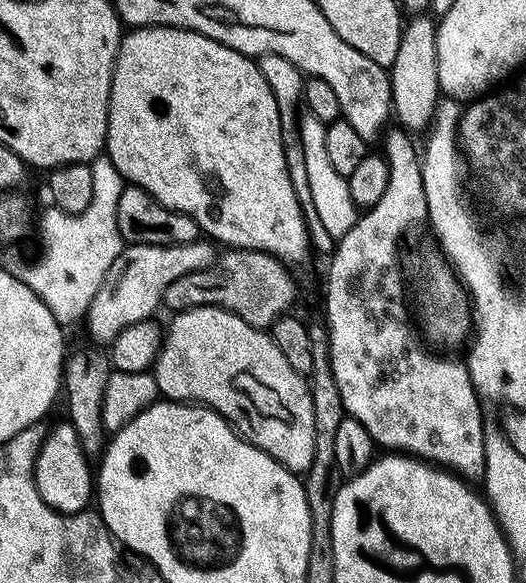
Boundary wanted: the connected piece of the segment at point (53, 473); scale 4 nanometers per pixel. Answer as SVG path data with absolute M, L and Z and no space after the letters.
M62 421L47 432L41 449L35 454L35 484L41 501L62 515L76 515L78 511L88 510L93 499L93 467L89 456L81 449L77 429L69 421Z

